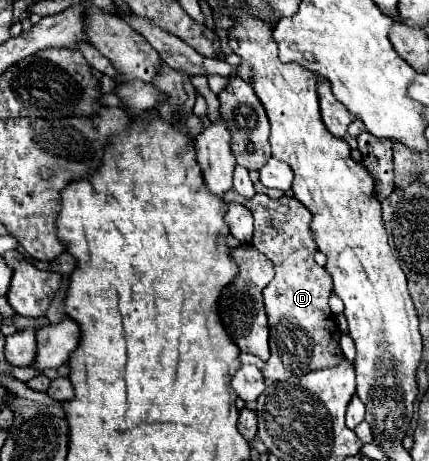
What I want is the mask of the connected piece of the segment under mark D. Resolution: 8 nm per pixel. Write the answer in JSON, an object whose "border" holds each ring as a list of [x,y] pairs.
{"border":[[[235,190],[225,192],[223,200],[245,204],[255,218],[255,232],[251,244],[265,254],[275,266],[275,278],[263,290],[263,304],[269,318],[269,346],[271,358],[263,370],[265,378],[289,380],[299,376],[299,372],[311,372],[321,368],[331,368],[345,356],[339,348],[341,332],[335,324],[333,312],[329,310],[331,278],[323,266],[317,266],[313,254],[317,244],[313,240],[309,222],[311,212],[295,198],[271,200],[265,194],[255,194],[251,200],[243,198]]]}

